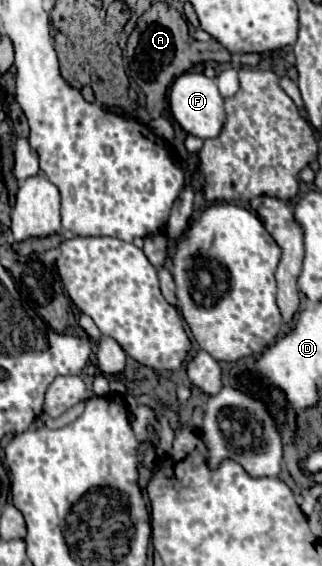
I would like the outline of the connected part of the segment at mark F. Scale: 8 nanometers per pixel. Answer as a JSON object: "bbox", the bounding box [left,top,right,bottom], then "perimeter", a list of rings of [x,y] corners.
{"bbox":[170,73,226,139],"perimeter":[[[184,73],[180,75],[172,87],[170,87],[170,111],[174,119],[180,123],[180,127],[200,139],[214,139],[220,135],[220,129],[226,121],[224,111],[224,99],[212,79],[208,79],[204,73]]]}

